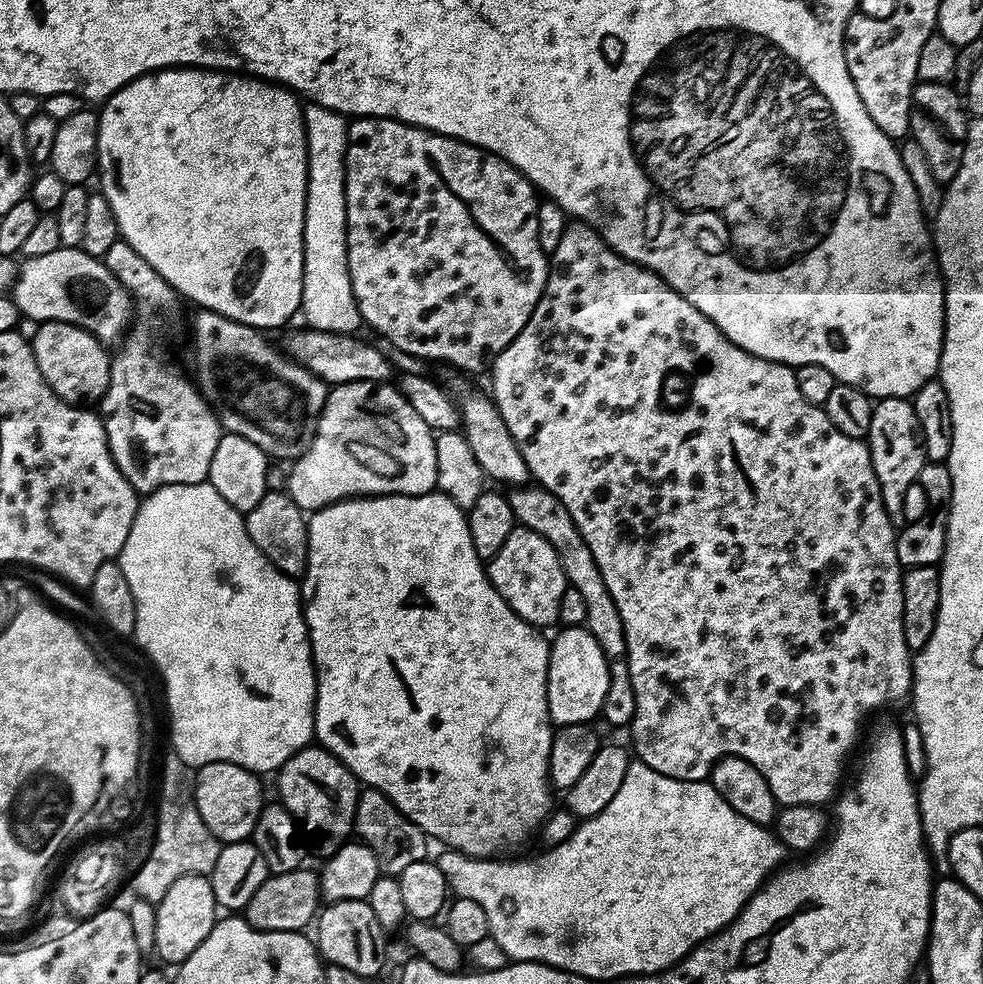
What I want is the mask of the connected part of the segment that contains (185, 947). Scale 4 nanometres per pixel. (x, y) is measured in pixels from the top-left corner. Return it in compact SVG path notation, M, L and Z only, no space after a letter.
M183 876L166 890L162 902L156 904L156 921L154 922L154 952L171 966L179 966L183 960L190 958L198 946L210 934L218 919L218 905L214 898L212 881L208 876Z

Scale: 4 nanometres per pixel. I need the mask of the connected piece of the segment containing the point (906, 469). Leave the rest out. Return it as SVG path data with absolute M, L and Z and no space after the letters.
M885 396L877 399L872 410L866 443L888 517L892 519L893 525L903 525L906 520L904 499L907 498L908 491L919 481L920 471L926 463L924 438L920 434L920 423L912 400L902 396Z

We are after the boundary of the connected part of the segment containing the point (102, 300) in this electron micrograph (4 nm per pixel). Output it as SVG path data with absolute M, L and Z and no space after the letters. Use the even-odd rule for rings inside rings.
M62 246L58 250L50 250L50 254L27 257L23 263L19 265L16 273L16 283L10 289L12 301L18 306L21 317L28 319L29 316L32 322L46 320L70 322L74 326L86 330L105 346L115 345L129 331L128 319L134 316L134 301L126 289L120 285L118 278L114 278L110 274L110 270L101 257L86 254L81 247L66 248Z

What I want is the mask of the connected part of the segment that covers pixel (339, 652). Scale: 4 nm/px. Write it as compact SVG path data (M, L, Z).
M433 490L421 496L354 496L351 500L339 500L325 508L319 508L317 512L307 517L308 521L308 565L302 577L302 603L304 605L304 621L308 627L308 637L312 643L312 664L316 668L316 734L315 739L319 747L335 754L347 768L361 770L360 768L385 768L388 772L396 772L397 801L417 800L420 803L420 816L418 823L425 834L432 832L449 832L452 835L451 847L458 852L464 852L468 856L477 858L496 858L501 854L508 854L511 848L524 844L532 836L532 831L543 825L548 813L553 811L552 795L554 789L548 779L548 763L552 753L552 738L554 725L548 713L546 694L548 693L548 649L549 641L544 640L545 633L539 628L533 628L498 594L498 590L492 585L488 576L485 561L480 559L478 550L474 550L474 538L470 538L470 526L466 512L456 505L446 493Z

